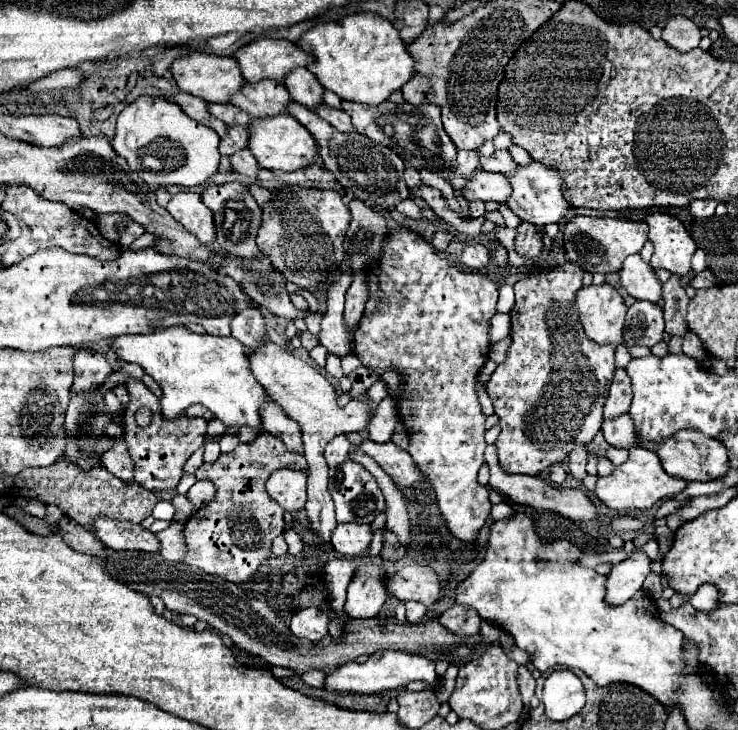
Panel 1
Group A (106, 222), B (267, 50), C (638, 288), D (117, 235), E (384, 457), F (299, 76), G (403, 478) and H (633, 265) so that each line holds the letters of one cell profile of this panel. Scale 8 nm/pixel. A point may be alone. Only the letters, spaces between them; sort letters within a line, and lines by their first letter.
A D
B
C H
E G
F

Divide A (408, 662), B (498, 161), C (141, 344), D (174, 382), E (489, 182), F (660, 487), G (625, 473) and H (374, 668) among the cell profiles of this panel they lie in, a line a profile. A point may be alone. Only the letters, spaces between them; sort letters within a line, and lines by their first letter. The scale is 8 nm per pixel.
A H
B
C D
E
F G

